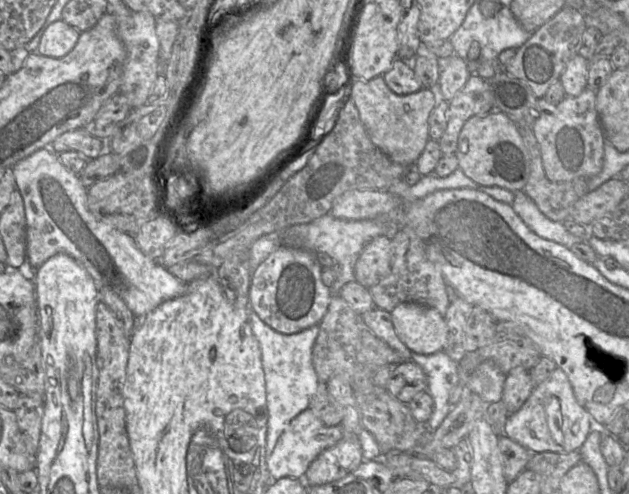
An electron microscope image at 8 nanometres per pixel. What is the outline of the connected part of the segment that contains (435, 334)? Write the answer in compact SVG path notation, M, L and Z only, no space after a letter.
M404 302L396 305L390 315L397 336L411 352L429 355L444 349L447 325L436 309Z

